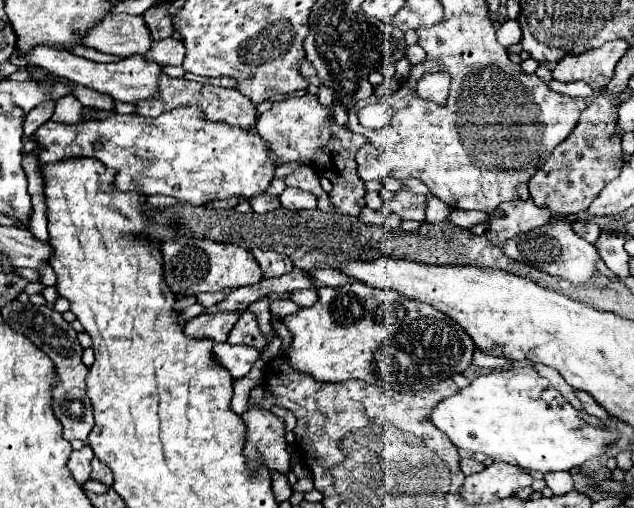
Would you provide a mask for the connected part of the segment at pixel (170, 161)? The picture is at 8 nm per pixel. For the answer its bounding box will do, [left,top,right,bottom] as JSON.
[32,107,274,205]

